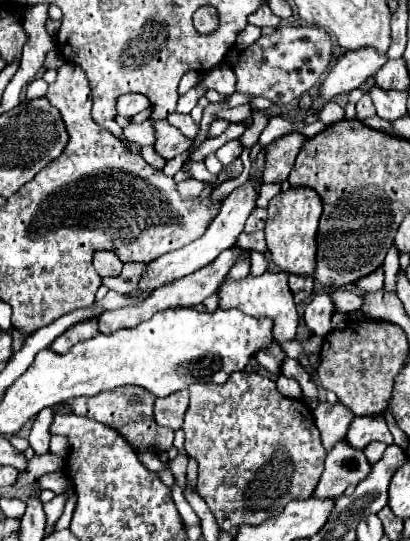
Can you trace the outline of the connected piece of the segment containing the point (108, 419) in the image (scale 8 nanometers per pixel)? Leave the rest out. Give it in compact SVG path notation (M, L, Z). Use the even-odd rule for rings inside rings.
M125 386L125 388L115 388L109 392L101 392L91 398L77 398L71 400L71 408L77 416L87 416L91 420L97 420L109 428L115 428L137 452L167 452L173 446L173 430L161 428L153 420L153 402L155 396L145 392L143 388L137 386Z

